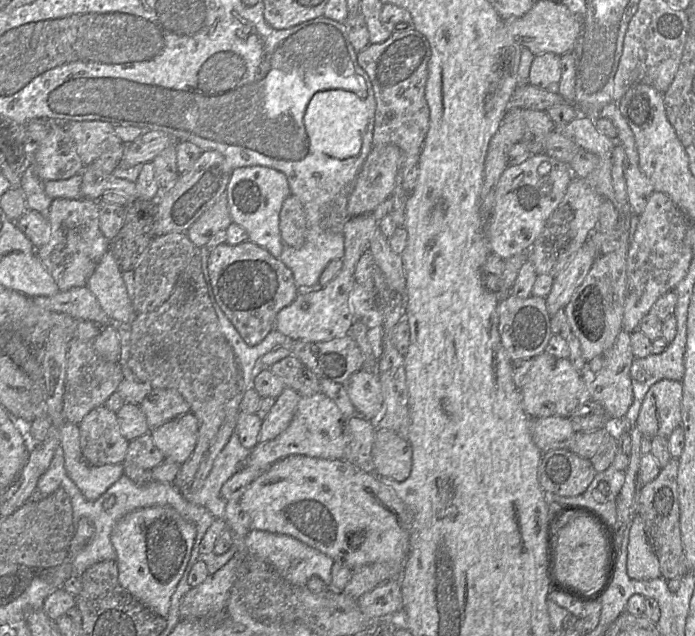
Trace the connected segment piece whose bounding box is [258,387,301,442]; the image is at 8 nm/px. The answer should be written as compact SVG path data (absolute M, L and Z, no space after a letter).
M285 387L275 399L275 403L267 416L262 420L259 442L276 438L284 432L291 423L301 396L295 390Z

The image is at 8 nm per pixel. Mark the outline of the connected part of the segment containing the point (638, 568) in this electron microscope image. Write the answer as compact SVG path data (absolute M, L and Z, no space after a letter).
M639 515L634 517L630 525L627 574L638 581L661 577L659 560L648 541L644 521Z

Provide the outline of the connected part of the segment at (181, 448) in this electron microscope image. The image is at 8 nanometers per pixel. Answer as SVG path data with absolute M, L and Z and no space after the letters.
M188 412L150 431L154 445L166 460L183 464L193 453L198 439L198 421Z

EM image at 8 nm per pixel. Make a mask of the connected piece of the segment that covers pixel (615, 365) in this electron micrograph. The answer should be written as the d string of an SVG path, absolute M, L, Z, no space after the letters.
M622 329L612 347L603 352L606 358L603 367L594 375L589 375L588 372L583 374L587 377L591 400L599 403L605 409L608 417L612 420L623 419L633 402L630 368L635 357L632 353L630 334L631 333Z

